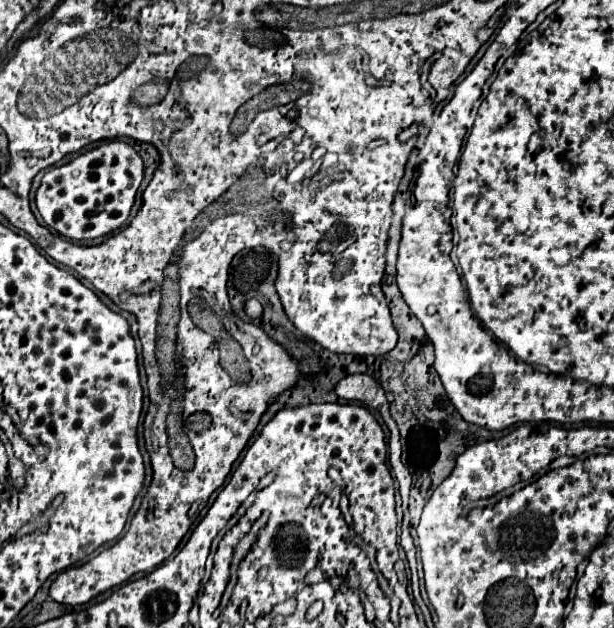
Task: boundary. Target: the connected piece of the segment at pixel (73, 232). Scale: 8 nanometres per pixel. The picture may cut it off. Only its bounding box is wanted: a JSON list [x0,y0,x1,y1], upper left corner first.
[35,140,143,240]

